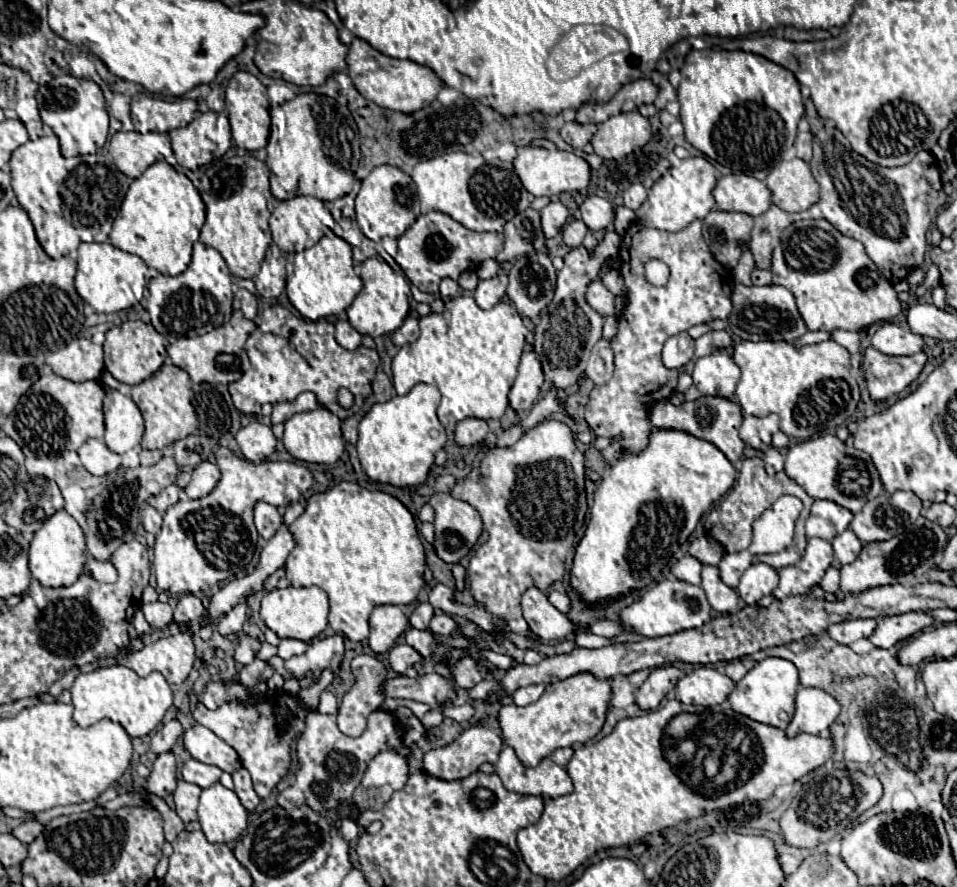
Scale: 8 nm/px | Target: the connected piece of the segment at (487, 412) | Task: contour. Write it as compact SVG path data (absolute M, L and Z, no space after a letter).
M458 296L444 314L422 316L420 330L420 338L402 346L392 360L396 392L404 396L420 382L436 386L442 394L438 418L444 426L470 416L482 420L500 418L508 408L508 392L526 344L526 326L518 310L506 302L496 304L492 310L482 310L472 296Z

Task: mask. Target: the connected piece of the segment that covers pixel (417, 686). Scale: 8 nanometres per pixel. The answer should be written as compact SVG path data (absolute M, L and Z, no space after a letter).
M436 672L422 674L416 678L408 678L408 676L392 678L384 684L384 694L388 698L406 698L430 706L446 704L456 698L456 690L450 684L450 680Z

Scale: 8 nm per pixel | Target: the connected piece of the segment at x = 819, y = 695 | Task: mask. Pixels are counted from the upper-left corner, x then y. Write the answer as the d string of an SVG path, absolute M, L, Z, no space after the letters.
M800 688L796 696L796 714L792 716L786 736L796 734L820 734L828 730L830 724L840 714L840 704L828 692L820 688Z

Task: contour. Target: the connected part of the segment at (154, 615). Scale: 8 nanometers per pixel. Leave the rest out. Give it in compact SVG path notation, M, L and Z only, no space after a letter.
M150 602L150 604L144 604L142 610L146 616L146 622L152 628L162 628L162 626L168 626L172 622L172 608L168 604Z

